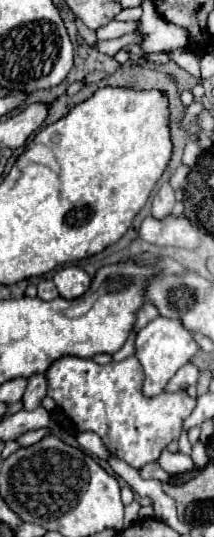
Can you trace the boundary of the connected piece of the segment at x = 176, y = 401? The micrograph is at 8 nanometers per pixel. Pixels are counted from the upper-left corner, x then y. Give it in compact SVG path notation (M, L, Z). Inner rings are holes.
M65 355L49 367L45 379L47 395L61 409L65 409L79 431L97 433L111 455L119 457L135 469L157 461L161 451L173 439L179 439L181 425L197 403L197 399L189 397L185 391L161 393L153 399L145 399L145 395L141 395L141 363L137 363L135 355L119 363L111 361L107 365L99 365L93 359Z

